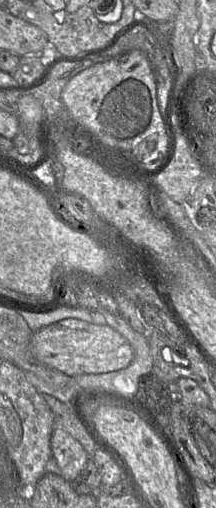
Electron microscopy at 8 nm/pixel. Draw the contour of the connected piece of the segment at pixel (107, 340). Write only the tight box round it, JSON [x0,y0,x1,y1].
[32,319,134,377]

